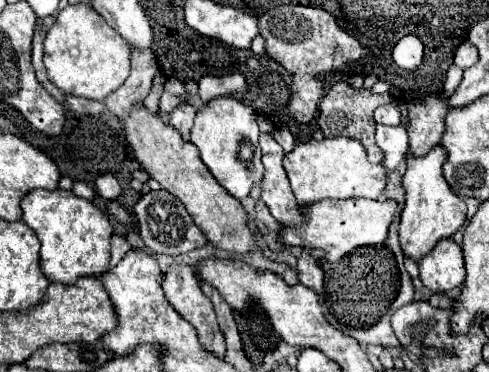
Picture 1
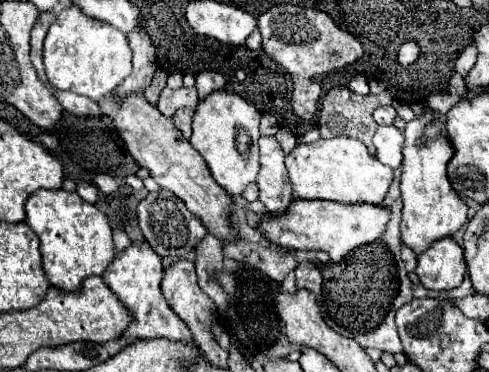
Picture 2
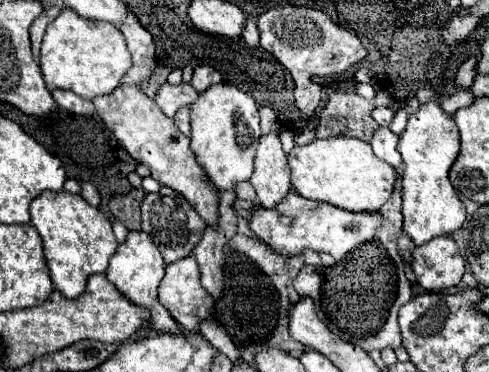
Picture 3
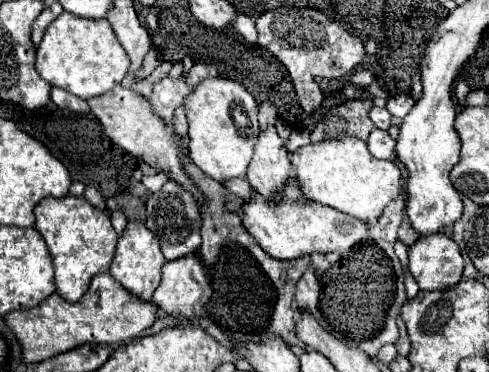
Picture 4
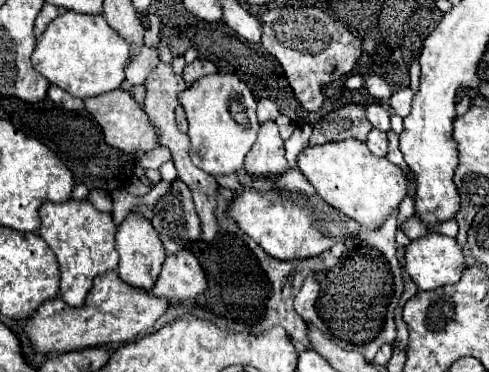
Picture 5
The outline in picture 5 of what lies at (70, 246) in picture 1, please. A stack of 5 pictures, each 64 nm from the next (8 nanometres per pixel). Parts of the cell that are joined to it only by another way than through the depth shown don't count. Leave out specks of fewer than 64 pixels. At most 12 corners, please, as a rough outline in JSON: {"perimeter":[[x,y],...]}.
{"perimeter":[[88,200],[44,202],[38,234],[60,298],[84,304],[118,264],[112,216]]}

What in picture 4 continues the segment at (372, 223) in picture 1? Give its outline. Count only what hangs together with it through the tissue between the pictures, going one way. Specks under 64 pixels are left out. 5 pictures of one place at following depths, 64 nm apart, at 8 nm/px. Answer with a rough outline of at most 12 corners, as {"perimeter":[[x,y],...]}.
{"perimeter":[[294,178],[254,192],[242,224],[272,258],[342,254],[370,224],[308,200]]}

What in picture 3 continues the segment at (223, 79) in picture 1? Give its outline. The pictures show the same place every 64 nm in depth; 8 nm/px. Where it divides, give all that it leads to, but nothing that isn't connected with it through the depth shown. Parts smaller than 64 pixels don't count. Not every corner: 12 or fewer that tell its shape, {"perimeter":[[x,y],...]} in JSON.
{"perimeter":[[210,66],[194,70],[192,84],[198,92],[222,82],[220,72]]}

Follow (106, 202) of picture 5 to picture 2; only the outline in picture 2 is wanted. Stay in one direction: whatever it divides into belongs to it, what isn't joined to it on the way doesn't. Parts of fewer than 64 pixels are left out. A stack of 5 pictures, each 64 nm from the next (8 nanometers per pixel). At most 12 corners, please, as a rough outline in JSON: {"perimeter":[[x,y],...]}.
{"perimeter":[[80,182],[76,192],[86,202],[98,200],[98,188],[94,184]]}

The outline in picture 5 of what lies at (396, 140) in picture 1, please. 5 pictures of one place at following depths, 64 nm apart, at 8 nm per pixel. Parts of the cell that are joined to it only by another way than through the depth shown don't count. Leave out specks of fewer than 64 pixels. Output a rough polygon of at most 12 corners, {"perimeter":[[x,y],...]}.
{"perimeter":[[376,128],[366,144],[374,156],[386,156],[388,138]]}

